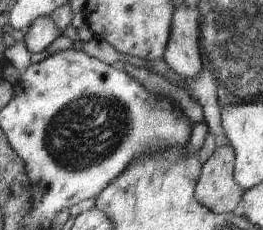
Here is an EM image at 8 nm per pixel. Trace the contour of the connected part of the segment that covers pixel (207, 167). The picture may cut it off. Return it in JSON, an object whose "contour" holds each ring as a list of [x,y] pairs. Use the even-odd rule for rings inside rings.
{"contour":[[[226,145],[216,146],[213,154],[202,164],[194,188],[197,203],[212,213],[232,212],[242,201],[243,191],[233,180],[233,149]]]}

